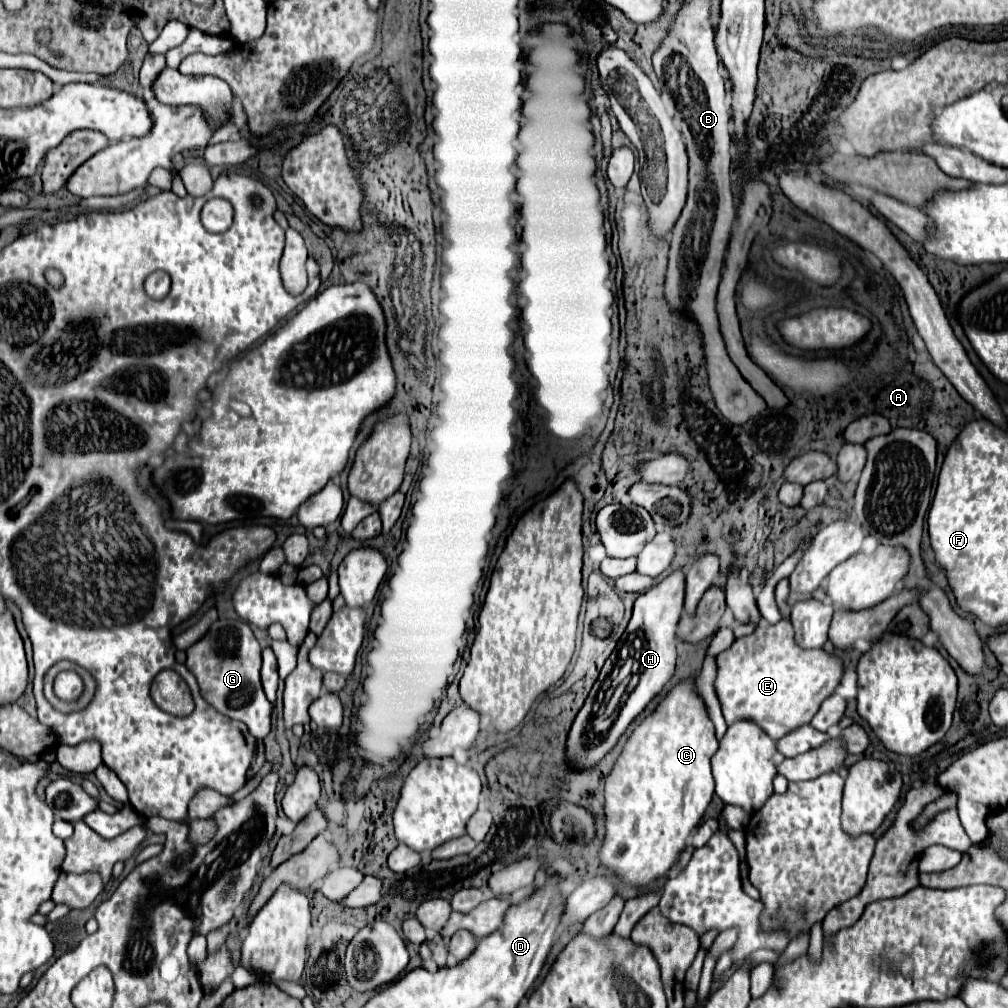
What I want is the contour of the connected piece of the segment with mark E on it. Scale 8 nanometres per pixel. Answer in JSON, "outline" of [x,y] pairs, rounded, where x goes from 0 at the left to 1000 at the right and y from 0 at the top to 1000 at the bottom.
{"outline":[[[774,615],[772,619],[756,619],[744,629],[730,635],[722,645],[718,645],[710,653],[710,690],[714,694],[716,708],[720,718],[734,714],[750,716],[768,736],[784,728],[786,724],[804,716],[804,712],[812,706],[813,698],[827,687],[835,673],[835,659],[827,649],[819,649],[817,645],[796,645],[788,639],[788,625],[786,619]]]}

